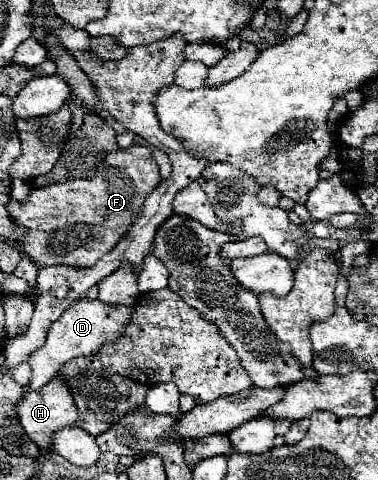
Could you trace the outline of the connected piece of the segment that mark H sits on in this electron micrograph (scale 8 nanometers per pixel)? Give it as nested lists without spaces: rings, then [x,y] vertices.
[[[53,378],[49,384],[45,384],[45,388],[35,390],[35,392],[25,392],[17,404],[17,418],[19,424],[23,426],[23,430],[27,432],[27,436],[39,446],[45,448],[45,444],[49,444],[49,436],[53,432],[57,432],[57,428],[65,428],[65,426],[73,426],[77,420],[77,408],[73,404],[73,396],[69,396],[69,388],[65,388],[65,382],[61,378]]]

